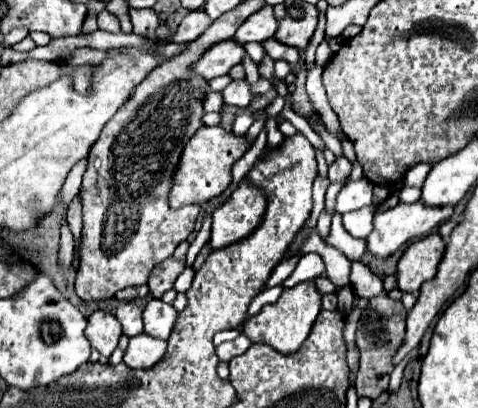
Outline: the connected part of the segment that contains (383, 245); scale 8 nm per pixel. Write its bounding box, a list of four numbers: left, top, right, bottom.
[366,199,452,257]

